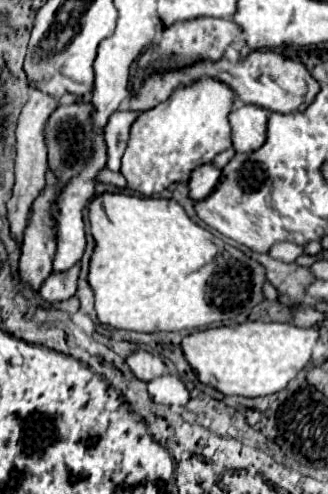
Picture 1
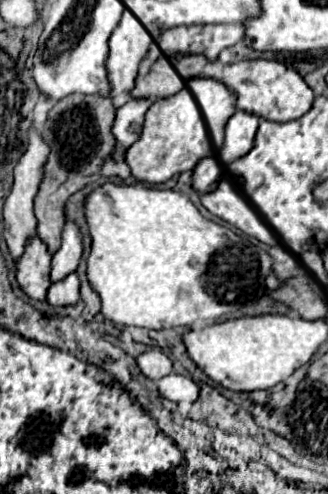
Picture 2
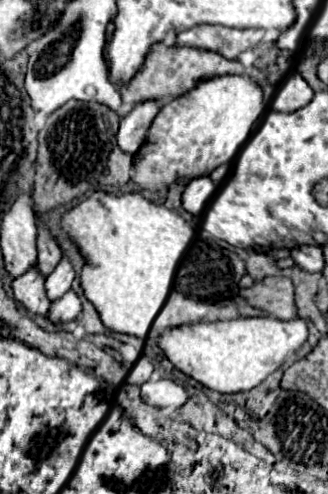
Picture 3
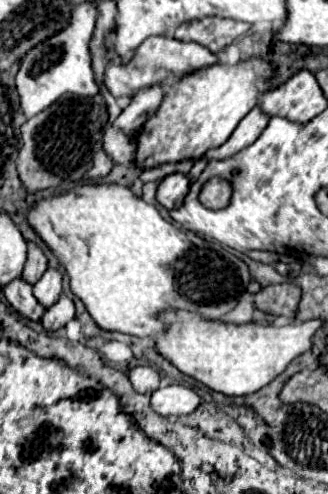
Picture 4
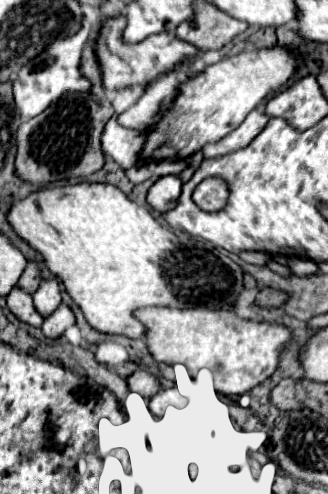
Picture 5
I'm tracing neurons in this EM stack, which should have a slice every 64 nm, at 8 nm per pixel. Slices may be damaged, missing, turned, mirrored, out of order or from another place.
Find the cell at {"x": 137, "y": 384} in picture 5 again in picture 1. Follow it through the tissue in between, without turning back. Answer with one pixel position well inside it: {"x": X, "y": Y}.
{"x": 146, "y": 366}

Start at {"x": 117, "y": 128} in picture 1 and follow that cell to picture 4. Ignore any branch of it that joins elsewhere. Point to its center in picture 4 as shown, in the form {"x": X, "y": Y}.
{"x": 144, "y": 106}

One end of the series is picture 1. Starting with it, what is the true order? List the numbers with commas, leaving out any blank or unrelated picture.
1, 2, 3, 4, 5

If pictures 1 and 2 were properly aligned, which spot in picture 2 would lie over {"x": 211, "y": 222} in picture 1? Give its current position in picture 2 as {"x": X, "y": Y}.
{"x": 225, "y": 212}

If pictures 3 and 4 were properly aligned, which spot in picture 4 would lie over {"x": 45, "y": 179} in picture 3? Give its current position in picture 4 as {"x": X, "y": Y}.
{"x": 35, "y": 174}

